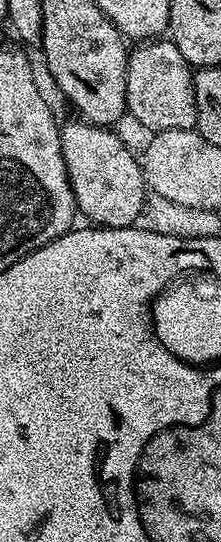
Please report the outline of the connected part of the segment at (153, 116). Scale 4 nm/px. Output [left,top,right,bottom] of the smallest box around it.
[127,44,195,132]

